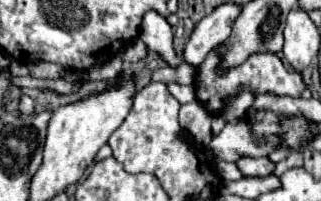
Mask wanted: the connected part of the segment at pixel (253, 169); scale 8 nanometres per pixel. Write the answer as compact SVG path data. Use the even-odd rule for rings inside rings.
M241 156L237 160L237 166L243 176L267 176L275 170L275 162L271 162L267 156L261 156L261 158Z

